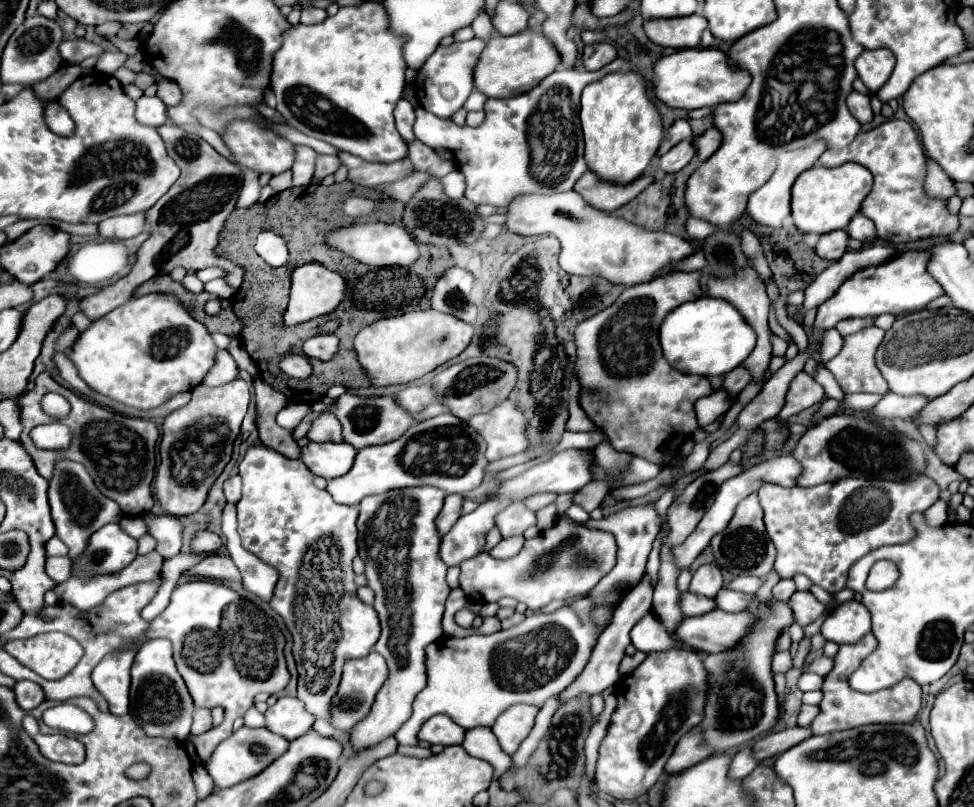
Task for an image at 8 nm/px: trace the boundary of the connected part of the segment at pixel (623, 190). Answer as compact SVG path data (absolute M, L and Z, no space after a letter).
M586 172L578 184L576 184L576 192L588 200L588 204L592 204L594 208L600 208L604 212L612 212L616 208L620 208L622 204L628 204L630 200L634 200L642 190L646 190L650 184L654 182L654 176L640 176L636 180L632 180L630 184L614 184L614 182L606 182L600 180L594 172Z

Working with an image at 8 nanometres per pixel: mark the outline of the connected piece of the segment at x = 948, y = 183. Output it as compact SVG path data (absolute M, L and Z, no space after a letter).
M928 160L928 174L926 174L926 192L934 198L952 198L956 196L954 182L944 174L944 170L934 162Z

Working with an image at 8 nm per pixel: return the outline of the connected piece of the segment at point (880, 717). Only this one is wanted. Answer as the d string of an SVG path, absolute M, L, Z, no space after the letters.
M872 632L856 644L840 646L840 650L834 658L834 668L826 676L826 682L824 682L824 688L822 688L824 700L820 704L820 714L810 724L814 734L830 734L830 732L838 732L838 730L858 728L858 726L864 726L864 724L910 724L910 722L914 722L914 718L920 710L920 696L922 696L922 690L916 682L904 680L904 682L898 682L892 688L878 690L878 692L872 692L872 694L862 694L862 692L856 692L856 690L850 688L850 684L848 684L850 674L860 666L860 662L868 654L874 652L876 646L878 646L878 642L876 642Z

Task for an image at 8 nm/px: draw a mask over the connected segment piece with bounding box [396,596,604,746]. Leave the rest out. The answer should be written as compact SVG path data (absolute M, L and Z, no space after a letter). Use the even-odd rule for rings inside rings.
M584 596L584 598L576 598L574 604L568 604L560 610L556 610L554 614L540 614L540 616L532 614L522 624L518 624L510 630L500 630L500 632L490 634L490 636L480 636L480 634L472 634L472 636L466 636L466 638L442 636L440 640L426 646L428 684L414 700L412 718L396 734L398 744L418 746L416 734L418 734L420 726L436 714L446 714L456 724L460 724L464 730L470 730L470 728L476 728L476 726L488 726L490 728L496 722L496 718L506 708L510 708L514 704L530 704L530 706L542 708L548 698L560 694L572 680L576 680L576 676L586 666L600 632L604 630L602 626L592 622L592 618L590 618L592 606L594 606L592 598ZM538 638L540 638L540 658L534 658L534 654L538 650L536 648L528 650L528 648L532 648L528 644L536 644Z

